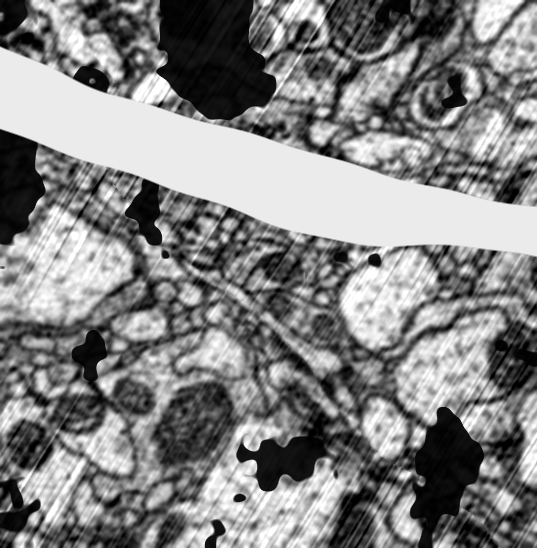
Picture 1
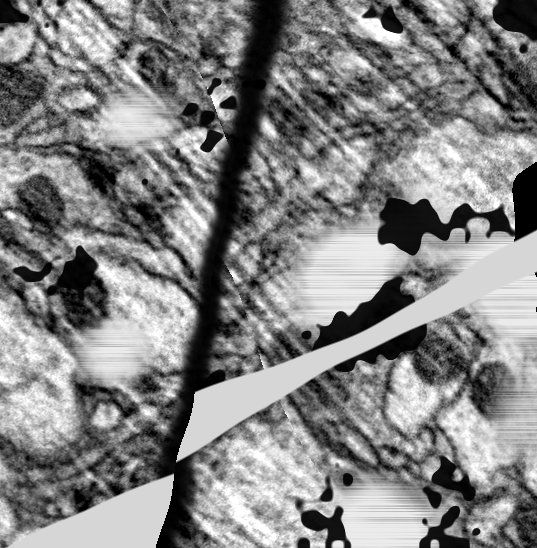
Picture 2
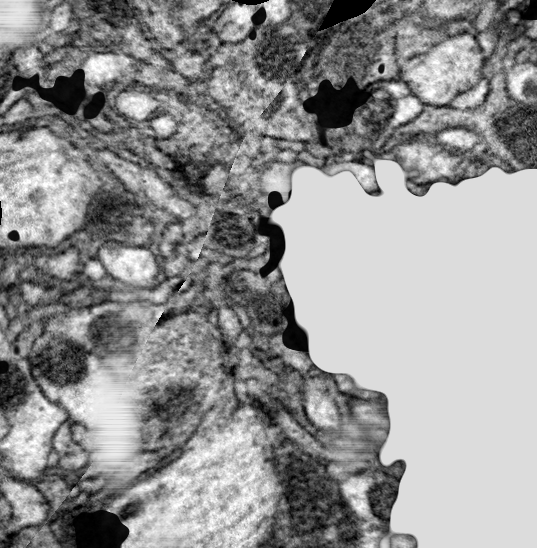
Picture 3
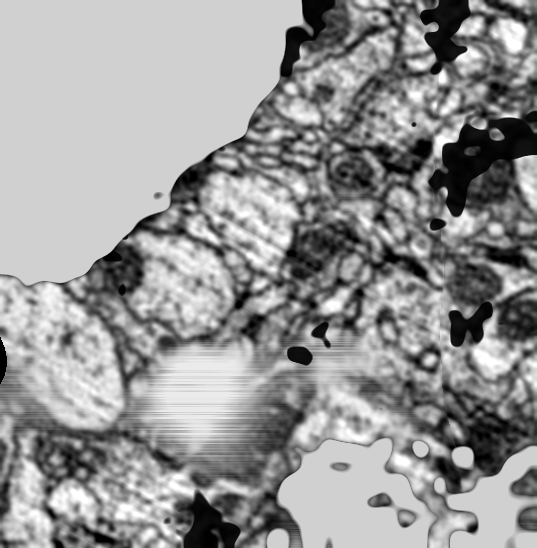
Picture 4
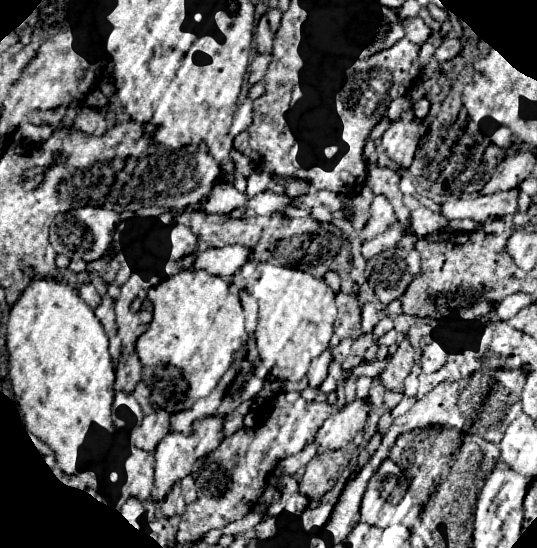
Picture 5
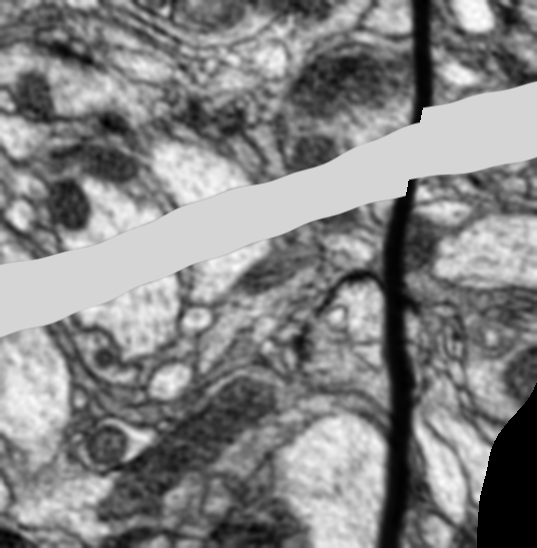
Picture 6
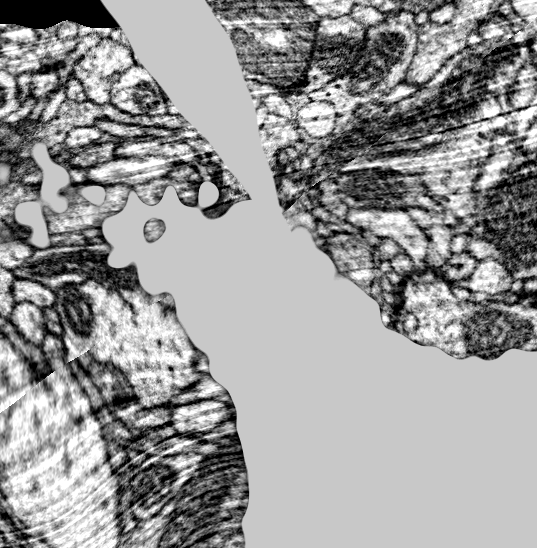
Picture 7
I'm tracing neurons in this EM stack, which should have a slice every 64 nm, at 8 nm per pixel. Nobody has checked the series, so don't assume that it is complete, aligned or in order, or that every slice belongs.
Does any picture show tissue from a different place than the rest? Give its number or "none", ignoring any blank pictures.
none

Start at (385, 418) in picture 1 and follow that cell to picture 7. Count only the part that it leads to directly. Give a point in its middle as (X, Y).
(196, 418)

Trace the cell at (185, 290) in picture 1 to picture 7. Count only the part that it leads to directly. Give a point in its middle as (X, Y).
(394, 225)

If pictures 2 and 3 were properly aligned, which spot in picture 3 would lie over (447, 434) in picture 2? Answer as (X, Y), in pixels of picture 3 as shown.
(58, 425)

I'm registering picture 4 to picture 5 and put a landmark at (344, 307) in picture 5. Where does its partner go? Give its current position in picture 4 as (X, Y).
(299, 189)

